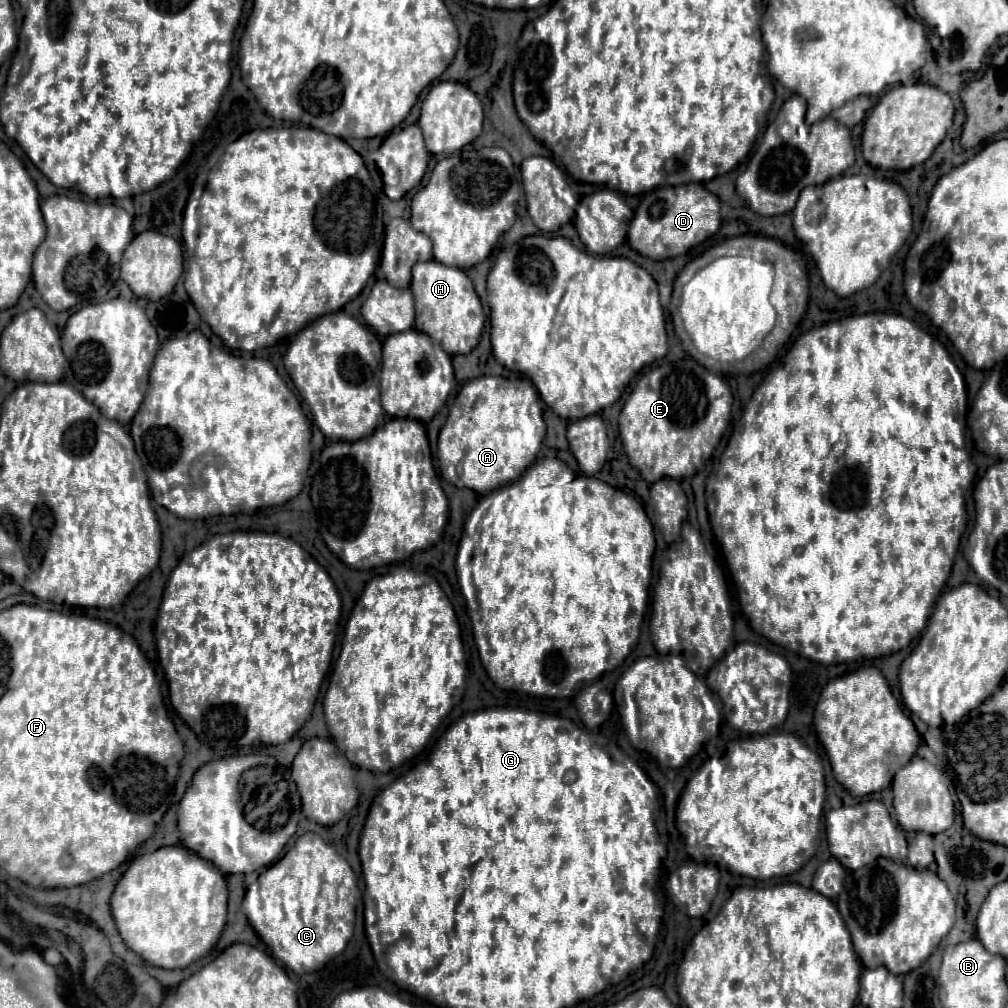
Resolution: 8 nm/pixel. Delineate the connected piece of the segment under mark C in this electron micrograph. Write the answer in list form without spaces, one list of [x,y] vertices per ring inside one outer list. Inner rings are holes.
[[[304,833],[282,859],[268,867],[257,882],[246,888],[242,909],[274,957],[300,975],[318,971],[324,963],[344,951],[354,931],[359,898],[357,880],[349,863],[336,853],[332,845],[324,843],[320,835]],[[272,887],[274,895],[270,895]],[[280,893],[288,895],[282,899]]]

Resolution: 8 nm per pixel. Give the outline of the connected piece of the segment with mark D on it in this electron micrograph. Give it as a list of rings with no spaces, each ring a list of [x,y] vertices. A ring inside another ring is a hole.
[[[700,183],[678,187],[658,187],[650,191],[636,209],[630,223],[628,243],[640,255],[662,261],[684,255],[688,249],[700,245],[720,229],[720,201],[714,193],[706,191]]]

